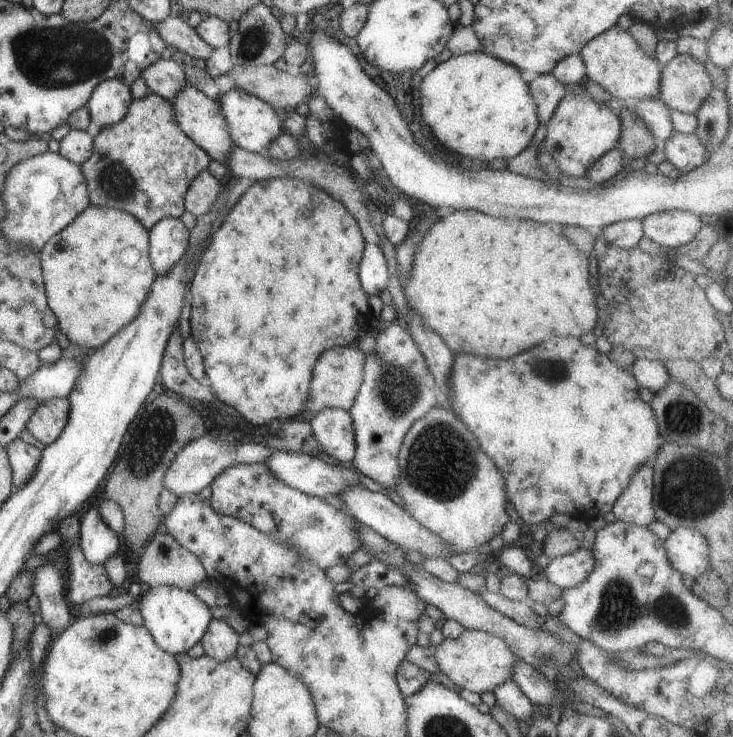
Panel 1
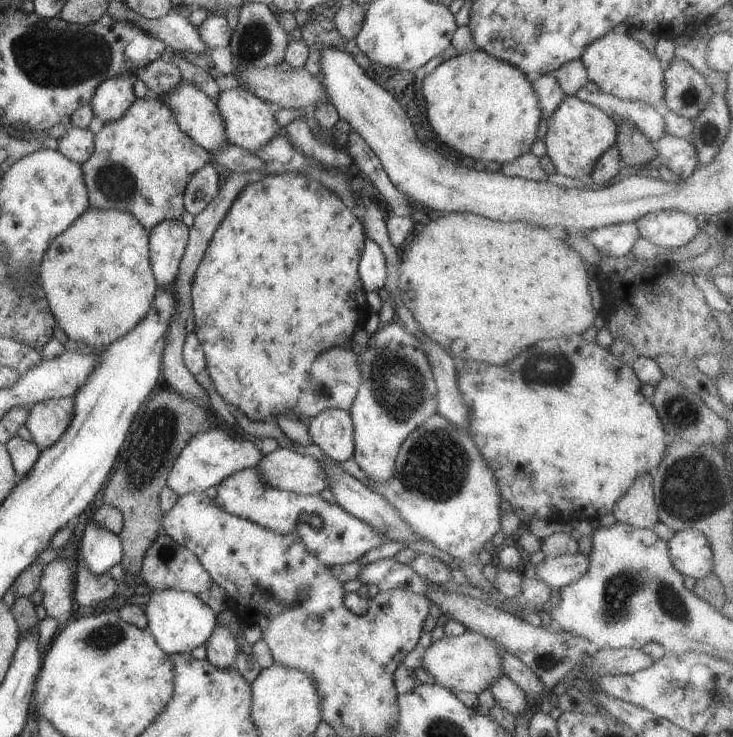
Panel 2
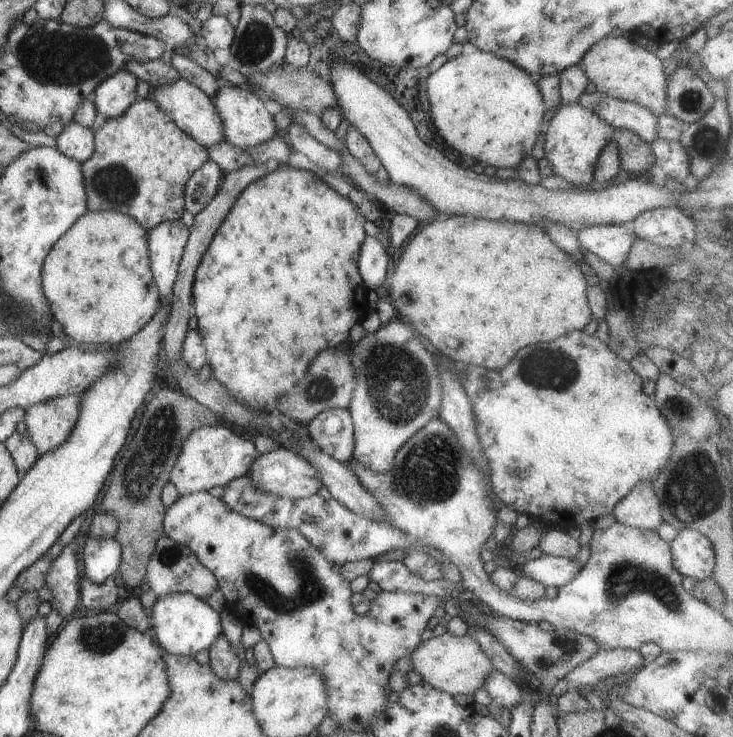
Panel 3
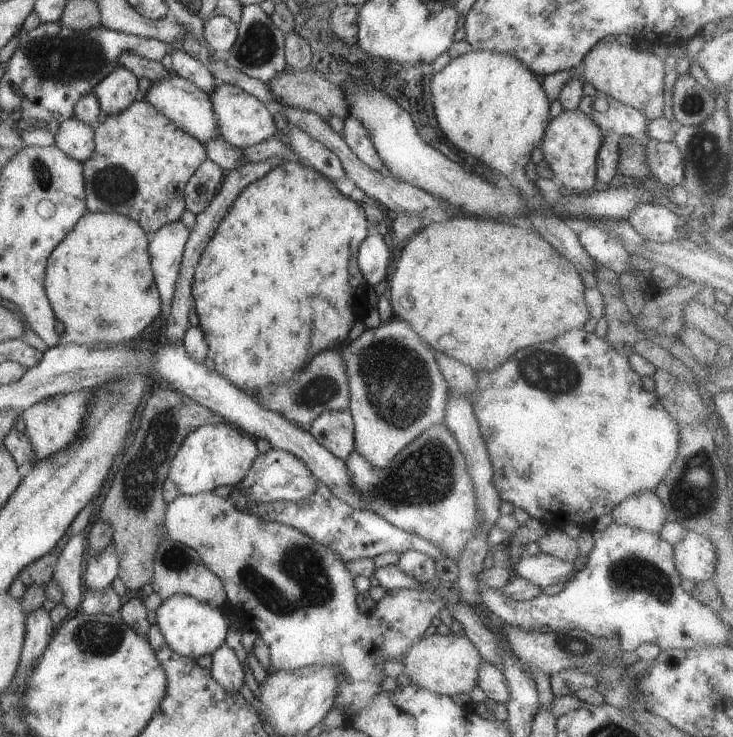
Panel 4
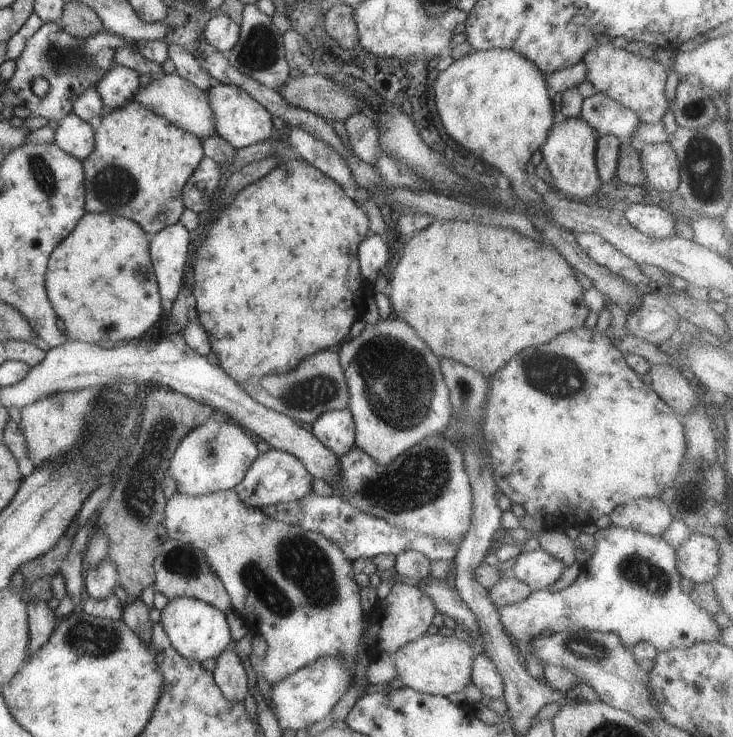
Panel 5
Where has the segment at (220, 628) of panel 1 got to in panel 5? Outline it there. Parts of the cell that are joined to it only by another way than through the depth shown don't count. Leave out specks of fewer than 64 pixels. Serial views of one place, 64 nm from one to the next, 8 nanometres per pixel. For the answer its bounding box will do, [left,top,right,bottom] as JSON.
[212,647,248,703]

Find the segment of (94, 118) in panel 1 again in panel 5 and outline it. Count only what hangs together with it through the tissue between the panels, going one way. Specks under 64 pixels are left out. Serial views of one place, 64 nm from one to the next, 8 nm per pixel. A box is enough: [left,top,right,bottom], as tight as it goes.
[95,64,141,111]

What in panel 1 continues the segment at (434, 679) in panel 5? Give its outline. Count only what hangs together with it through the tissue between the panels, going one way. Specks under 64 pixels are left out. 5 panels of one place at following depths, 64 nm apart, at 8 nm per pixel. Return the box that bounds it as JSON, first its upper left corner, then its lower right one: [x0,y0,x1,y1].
[433,629,518,695]

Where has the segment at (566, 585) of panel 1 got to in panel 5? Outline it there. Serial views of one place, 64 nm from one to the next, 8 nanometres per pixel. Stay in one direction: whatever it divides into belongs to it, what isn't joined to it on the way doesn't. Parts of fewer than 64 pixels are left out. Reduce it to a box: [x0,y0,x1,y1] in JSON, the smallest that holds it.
[514,550,566,591]

